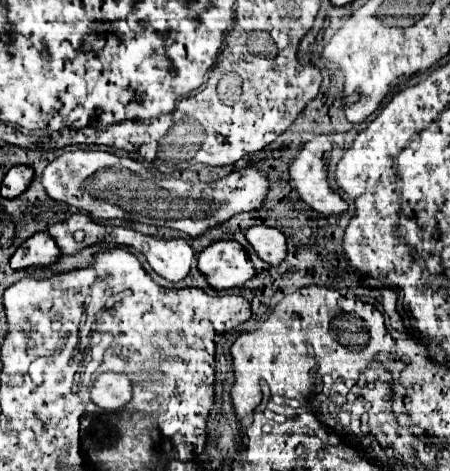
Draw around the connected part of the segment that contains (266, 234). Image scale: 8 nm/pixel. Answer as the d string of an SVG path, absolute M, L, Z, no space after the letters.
M252 226L246 230L246 240L256 254L270 266L278 266L286 258L286 238L280 230L268 226Z

